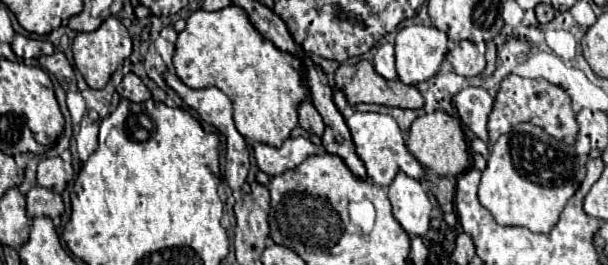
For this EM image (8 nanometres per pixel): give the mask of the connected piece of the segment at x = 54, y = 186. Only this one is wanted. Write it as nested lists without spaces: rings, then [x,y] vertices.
[[[59,156],[43,158],[39,162],[39,168],[37,168],[37,184],[61,194],[65,190],[65,186],[67,186],[65,162]]]

